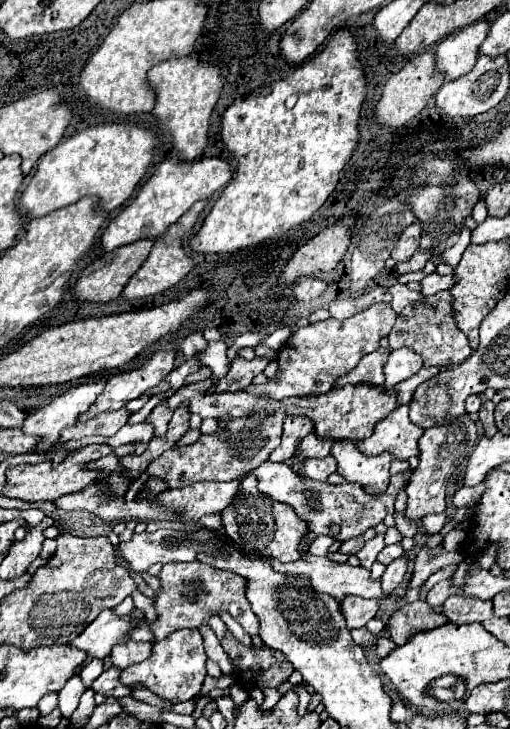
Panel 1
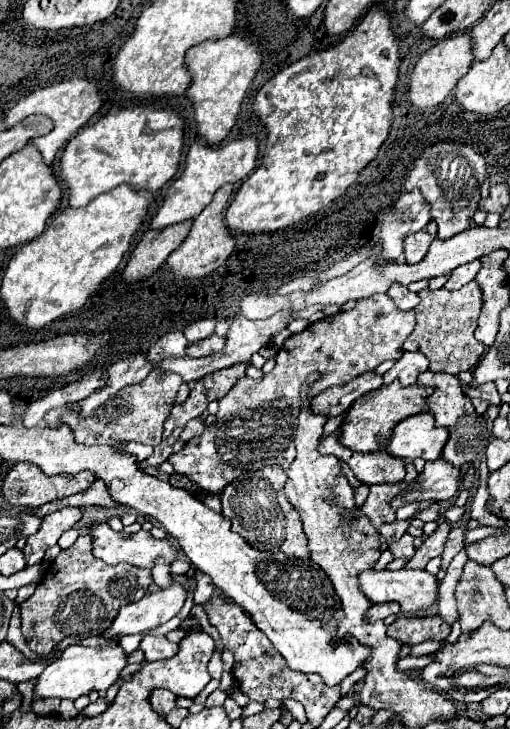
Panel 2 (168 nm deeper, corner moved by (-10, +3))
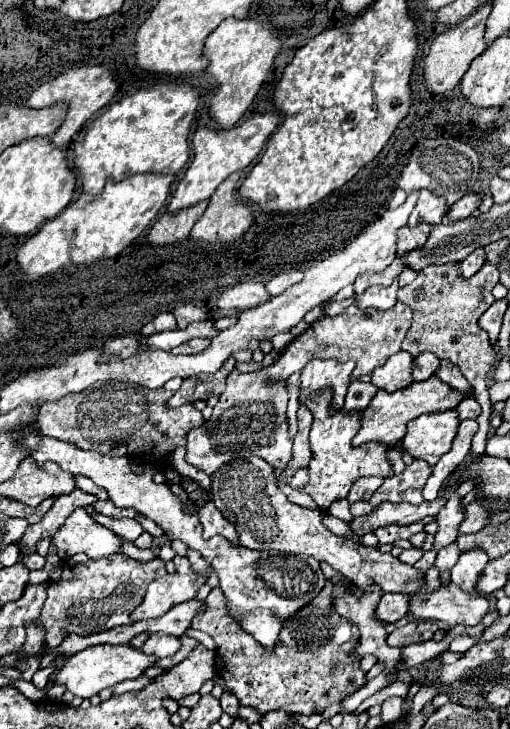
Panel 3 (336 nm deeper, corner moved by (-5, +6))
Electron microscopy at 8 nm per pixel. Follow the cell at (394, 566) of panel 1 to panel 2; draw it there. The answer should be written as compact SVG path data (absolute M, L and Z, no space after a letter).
M442 522L442 524L436 528L436 532L422 542L422 546L416 550L416 554L408 560L406 568L426 568L426 564L428 564L430 558L440 556L442 550L444 550L444 542L446 542L446 536L448 536L450 528L452 528L450 524Z

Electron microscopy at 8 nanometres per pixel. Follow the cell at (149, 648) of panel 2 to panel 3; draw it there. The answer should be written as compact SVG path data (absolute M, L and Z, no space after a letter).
M153 633L145 645L143 645L143 651L147 655L157 655L157 657L171 657L179 651L181 647L181 641L179 637L171 637L171 635L165 635L165 633Z

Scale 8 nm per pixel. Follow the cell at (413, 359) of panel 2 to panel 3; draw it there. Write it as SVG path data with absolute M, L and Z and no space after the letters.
M399 351L391 355L383 367L377 367L371 373L371 383L387 393L405 389L407 385L413 383L411 365L413 365L413 355L407 351Z

